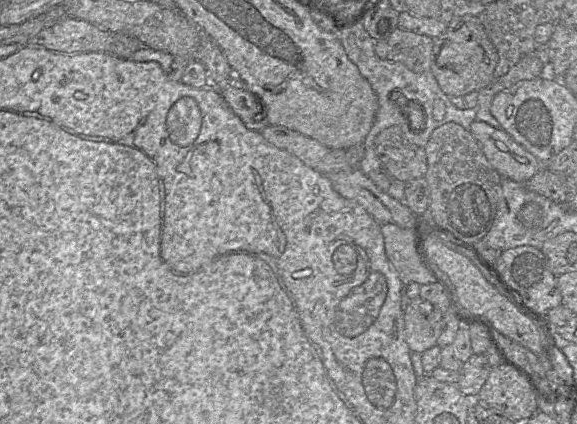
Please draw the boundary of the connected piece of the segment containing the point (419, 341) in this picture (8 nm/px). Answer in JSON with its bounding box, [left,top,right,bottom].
[404,297,443,354]

